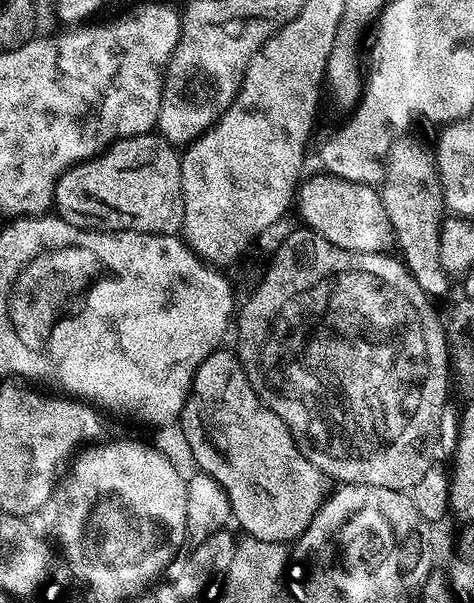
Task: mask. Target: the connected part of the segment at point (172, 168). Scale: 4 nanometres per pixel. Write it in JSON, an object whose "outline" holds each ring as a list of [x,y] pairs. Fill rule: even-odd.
{"outline":[[[155,131],[144,132],[140,136],[125,136],[97,156],[72,165],[60,175],[56,183],[55,211],[61,220],[89,230],[153,232],[159,236],[179,233],[184,227],[180,157],[177,145]]]}

